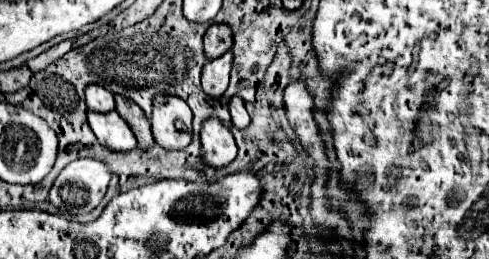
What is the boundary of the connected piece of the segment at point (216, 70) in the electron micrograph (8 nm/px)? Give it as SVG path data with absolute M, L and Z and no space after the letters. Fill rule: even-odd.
M227 52L215 60L207 60L201 74L201 86L211 98L221 98L229 84L229 70L231 70L233 54Z

